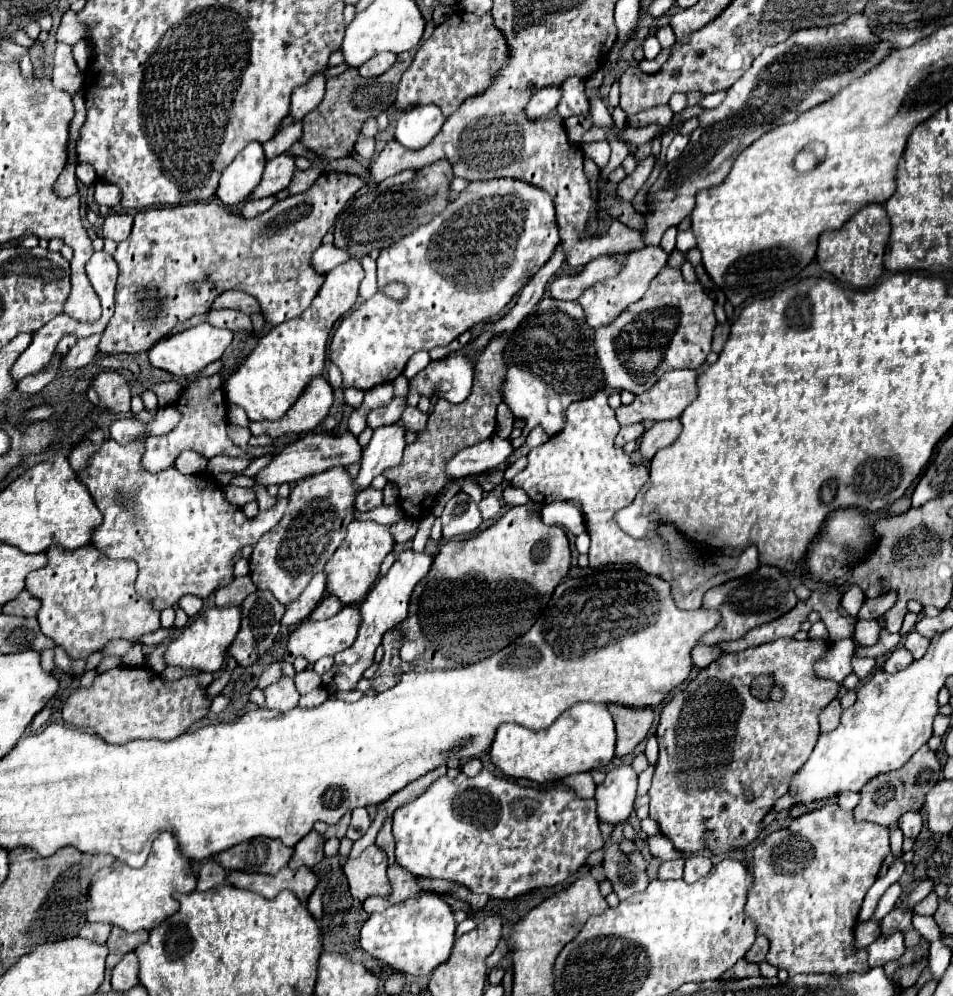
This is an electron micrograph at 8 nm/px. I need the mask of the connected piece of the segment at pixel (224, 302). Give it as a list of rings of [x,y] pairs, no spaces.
[[[223,292],[213,302],[213,308],[233,308],[233,310],[241,310],[245,314],[261,312],[261,306],[259,306],[257,298],[247,294],[247,292]]]

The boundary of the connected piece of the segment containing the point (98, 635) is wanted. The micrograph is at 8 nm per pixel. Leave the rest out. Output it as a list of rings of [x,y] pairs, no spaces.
[[[93,544],[65,550],[61,546],[51,546],[47,550],[47,566],[35,570],[27,576],[27,590],[41,600],[41,610],[37,614],[39,626],[45,636],[53,638],[57,646],[61,646],[69,658],[87,658],[89,654],[101,650],[109,640],[123,638],[135,642],[143,634],[159,630],[159,612],[155,612],[143,598],[135,592],[137,580],[137,564],[133,560],[111,560],[103,552],[99,552]]]

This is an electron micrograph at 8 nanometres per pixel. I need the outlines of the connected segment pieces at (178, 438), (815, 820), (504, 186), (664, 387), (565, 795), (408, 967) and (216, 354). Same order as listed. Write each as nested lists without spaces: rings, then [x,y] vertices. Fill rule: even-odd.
[[[209,376],[209,378],[199,378],[195,382],[185,384],[183,394],[177,400],[177,410],[181,412],[181,422],[177,428],[165,436],[153,436],[145,440],[145,456],[143,456],[143,466],[149,472],[161,472],[169,466],[173,466],[175,458],[183,450],[195,450],[203,454],[205,458],[213,456],[237,456],[237,458],[250,458],[250,456],[235,446],[229,436],[227,436],[227,402],[223,394],[223,378],[221,376]]]
[[[837,804],[823,806],[793,820],[789,828],[765,836],[753,854],[753,888],[747,898],[747,916],[759,924],[759,934],[767,936],[771,948],[767,962],[779,970],[795,974],[865,974],[867,950],[855,948],[855,924],[867,890],[877,880],[881,864],[889,854],[889,828],[855,822],[853,812],[841,810]]]
[[[495,178],[495,180],[487,180],[487,182],[471,182],[467,186],[467,190],[463,190],[457,200],[453,200],[445,212],[441,212],[433,222],[425,224],[425,226],[419,226],[413,234],[401,238],[399,242],[387,246],[381,250],[379,258],[377,258],[377,278],[379,278],[379,292],[369,298],[367,302],[363,302],[357,310],[353,310],[341,324],[339,328],[335,330],[333,334],[333,340],[331,340],[331,348],[329,348],[329,358],[331,362],[341,370],[343,374],[343,388],[357,388],[357,390],[371,390],[373,386],[379,386],[379,384],[387,384],[387,382],[393,382],[399,374],[403,374],[405,370],[405,364],[407,360],[415,354],[415,352],[429,352],[431,348],[437,348],[437,346],[447,346],[451,340],[455,340],[457,336],[461,336],[463,332],[471,330],[475,324],[479,322],[485,322],[489,320],[491,316],[499,314],[509,302],[511,298],[531,280],[531,276],[541,268],[545,266],[547,258],[551,258],[551,254],[555,252],[555,246],[559,244],[559,232],[557,232],[557,222],[555,222],[555,206],[553,206],[553,200],[547,198],[547,192],[527,184],[527,182],[521,182],[521,180],[511,180],[511,178]],[[389,282],[405,282],[407,288],[409,288],[409,298],[403,300],[403,302],[395,302],[391,298],[387,298],[383,294],[383,286],[387,286]]]
[[[671,370],[649,392],[637,396],[633,404],[619,408],[619,424],[679,418],[685,406],[697,398],[697,392],[695,370]]]
[[[481,770],[477,776],[437,778],[421,796],[407,802],[393,814],[393,836],[397,844],[397,864],[415,876],[443,878],[469,888],[475,894],[513,900],[535,888],[549,888],[565,882],[591,852],[603,848],[603,836],[595,814],[595,800],[577,798],[569,788],[523,788],[511,780]]]
[[[419,892],[383,912],[373,912],[361,928],[361,948],[397,972],[427,976],[451,956],[457,922],[449,904],[435,892]]]
[[[203,322],[203,324],[191,326],[187,330],[181,330],[177,334],[171,334],[163,342],[157,342],[149,350],[149,362],[151,362],[153,368],[161,368],[161,370],[167,370],[173,376],[187,378],[187,376],[193,376],[193,374],[201,372],[207,364],[219,360],[223,356],[223,352],[227,350],[227,346],[231,344],[231,340],[233,340],[233,332],[231,330],[213,328],[207,322]]]

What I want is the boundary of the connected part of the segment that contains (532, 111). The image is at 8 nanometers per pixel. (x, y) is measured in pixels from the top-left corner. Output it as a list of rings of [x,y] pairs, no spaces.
[[[559,86],[541,88],[541,90],[531,98],[531,102],[527,104],[525,112],[527,112],[527,116],[529,116],[531,120],[541,118],[541,116],[549,114],[551,110],[555,110],[557,104],[559,104],[559,100],[561,100],[561,88],[559,88]]]

